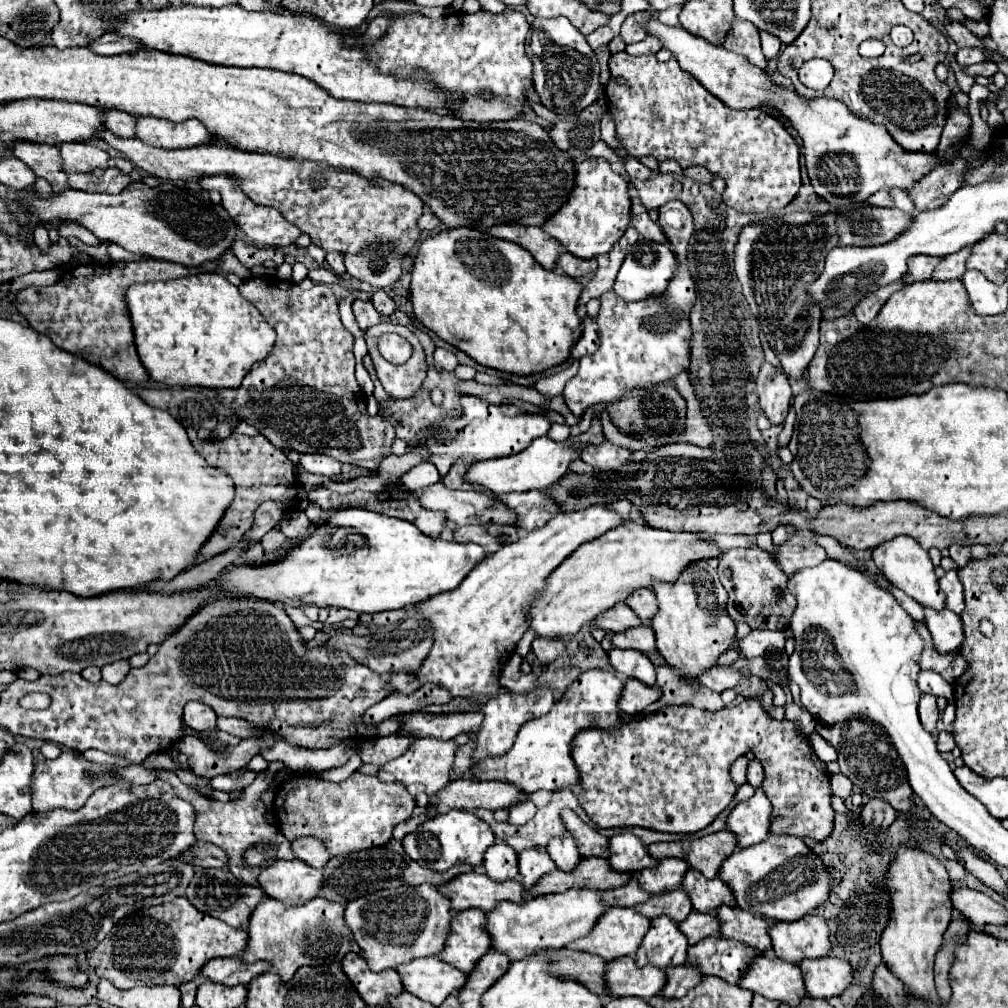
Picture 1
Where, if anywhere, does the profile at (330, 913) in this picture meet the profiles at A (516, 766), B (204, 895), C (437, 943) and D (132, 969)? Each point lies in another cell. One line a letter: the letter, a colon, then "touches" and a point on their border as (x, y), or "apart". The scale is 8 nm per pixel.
A: apart
B: touches (252, 912)
C: touches (350, 930)
D: touches (247, 943)

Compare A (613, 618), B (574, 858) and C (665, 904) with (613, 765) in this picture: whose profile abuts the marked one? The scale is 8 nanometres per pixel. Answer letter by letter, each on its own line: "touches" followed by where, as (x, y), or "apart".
A: apart
B: apart
C: apart

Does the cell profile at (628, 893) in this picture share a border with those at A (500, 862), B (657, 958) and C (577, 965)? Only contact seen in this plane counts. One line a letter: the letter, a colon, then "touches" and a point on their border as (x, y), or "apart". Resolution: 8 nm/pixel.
A: apart
B: apart
C: apart

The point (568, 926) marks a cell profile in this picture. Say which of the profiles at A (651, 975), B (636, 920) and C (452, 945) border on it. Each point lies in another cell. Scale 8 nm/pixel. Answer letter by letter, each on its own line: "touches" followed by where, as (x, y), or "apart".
A: apart
B: touches (591, 931)
C: touches (488, 931)

